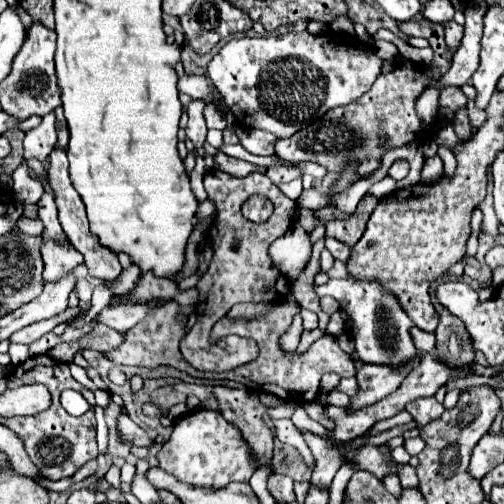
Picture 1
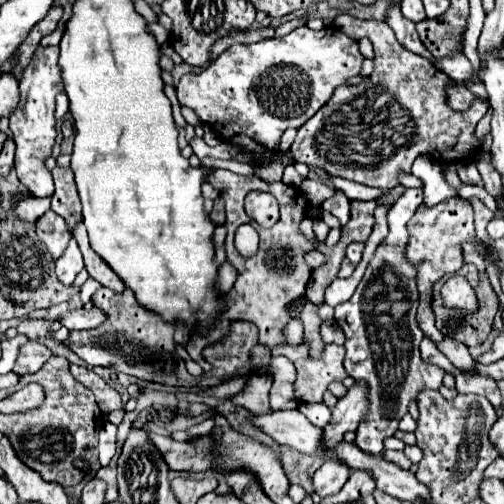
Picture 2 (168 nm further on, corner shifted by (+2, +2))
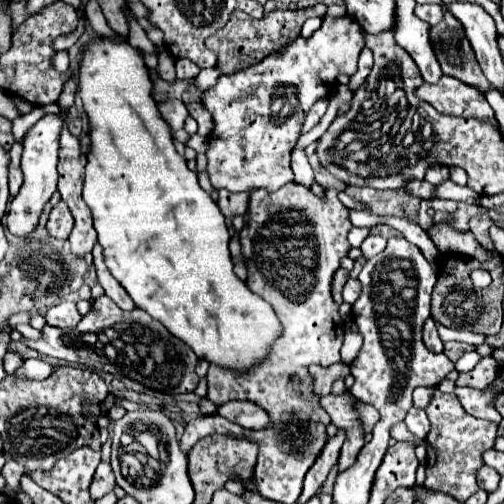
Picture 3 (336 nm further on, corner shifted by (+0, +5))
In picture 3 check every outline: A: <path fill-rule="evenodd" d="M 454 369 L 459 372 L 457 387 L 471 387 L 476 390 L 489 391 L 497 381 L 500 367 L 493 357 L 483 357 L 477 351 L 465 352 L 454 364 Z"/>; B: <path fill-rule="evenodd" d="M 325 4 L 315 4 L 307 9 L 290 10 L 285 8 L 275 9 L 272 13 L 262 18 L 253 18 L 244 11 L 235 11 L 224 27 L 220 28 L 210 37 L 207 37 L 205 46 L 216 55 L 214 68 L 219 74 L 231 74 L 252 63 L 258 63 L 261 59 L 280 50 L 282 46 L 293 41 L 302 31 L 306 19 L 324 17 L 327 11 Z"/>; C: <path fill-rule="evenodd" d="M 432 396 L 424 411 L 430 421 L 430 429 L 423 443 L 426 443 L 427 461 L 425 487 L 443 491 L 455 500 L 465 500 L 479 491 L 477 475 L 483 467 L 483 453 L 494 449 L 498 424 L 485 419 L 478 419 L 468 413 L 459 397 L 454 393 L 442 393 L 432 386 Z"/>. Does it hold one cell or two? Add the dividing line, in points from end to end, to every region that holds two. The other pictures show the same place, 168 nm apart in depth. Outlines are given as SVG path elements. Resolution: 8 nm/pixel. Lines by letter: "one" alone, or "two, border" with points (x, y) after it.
A: two, border (481, 357), (470, 370), (459, 372)
B: one
C: one

